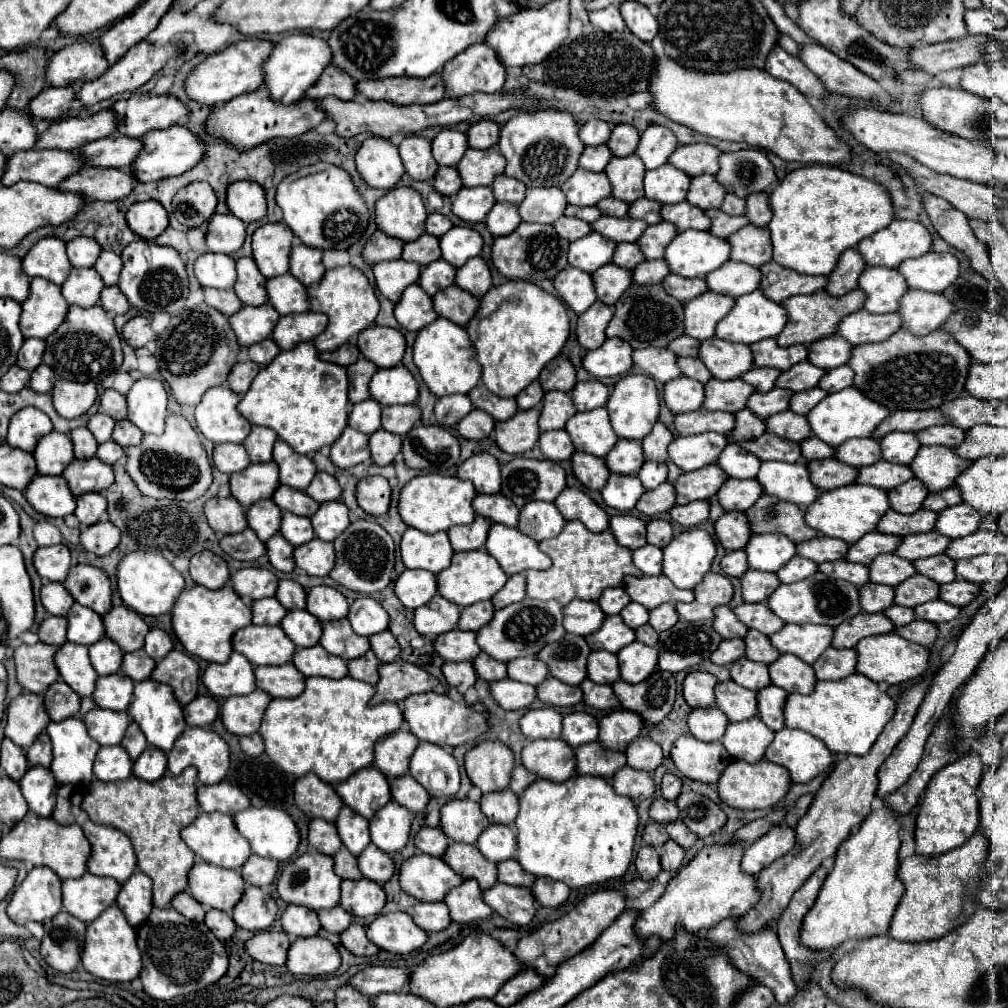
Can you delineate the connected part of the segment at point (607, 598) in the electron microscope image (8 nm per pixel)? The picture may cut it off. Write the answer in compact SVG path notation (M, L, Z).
M622 586L616 588L608 588L604 590L604 594L600 596L598 604L604 610L604 614L620 614L620 610L630 602L630 596L624 592Z

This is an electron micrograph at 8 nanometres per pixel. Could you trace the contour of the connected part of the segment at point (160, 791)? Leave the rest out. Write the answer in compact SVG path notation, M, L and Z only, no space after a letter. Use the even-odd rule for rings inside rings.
M186 768L180 776L164 774L156 782L140 778L126 778L126 782L102 782L92 780L82 798L82 810L96 824L110 824L122 830L134 850L138 868L152 878L152 902L158 908L166 908L174 894L186 890L188 870L194 864L194 852L182 842L180 830L198 816L196 802L196 770Z

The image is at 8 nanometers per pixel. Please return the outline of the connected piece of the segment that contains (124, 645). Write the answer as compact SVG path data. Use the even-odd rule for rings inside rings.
M114 606L102 620L106 636L116 642L124 652L134 652L144 646L144 636L150 628L134 610L126 606Z

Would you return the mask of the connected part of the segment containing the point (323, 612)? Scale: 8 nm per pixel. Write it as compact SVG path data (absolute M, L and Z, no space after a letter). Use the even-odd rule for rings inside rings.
M316 586L306 594L306 610L320 622L348 616L348 600L330 586Z

